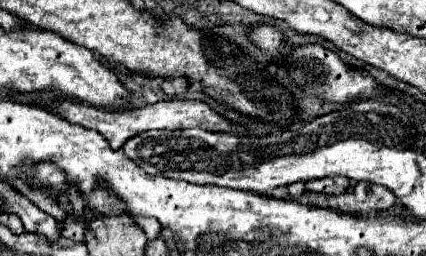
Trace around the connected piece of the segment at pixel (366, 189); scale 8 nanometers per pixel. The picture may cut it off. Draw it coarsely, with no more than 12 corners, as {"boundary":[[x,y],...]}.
{"boundary":[[358,183],[338,197],[302,195],[304,203],[338,211],[380,213],[396,197],[386,187]]}

